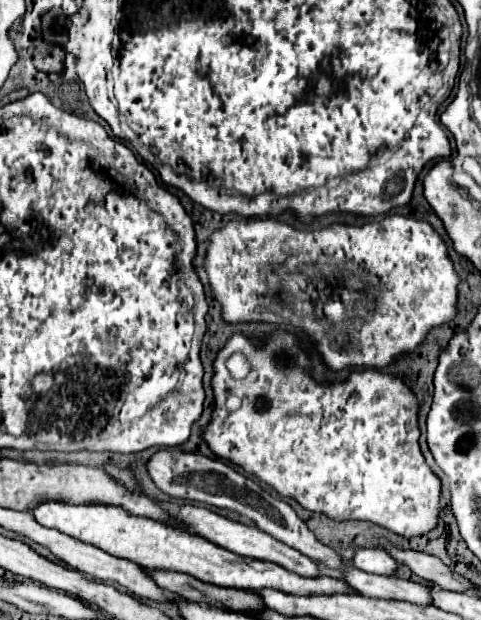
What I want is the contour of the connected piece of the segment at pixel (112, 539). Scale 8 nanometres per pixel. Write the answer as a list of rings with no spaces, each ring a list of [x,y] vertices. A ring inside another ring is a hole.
[[[48,501],[34,507],[32,515],[44,527],[58,529],[114,557],[128,559],[148,571],[178,571],[178,573],[192,575],[204,583],[212,583],[218,587],[246,589],[246,591],[276,589],[290,595],[336,595],[336,593],[354,595],[358,593],[342,579],[332,579],[332,577],[298,579],[298,575],[290,575],[290,571],[286,571],[284,567],[278,567],[276,563],[236,555],[188,531],[172,529],[162,523],[154,523],[152,519],[126,515],[126,511],[122,511],[120,507],[96,507],[96,505],[82,507],[82,505],[64,505],[58,501]]]

